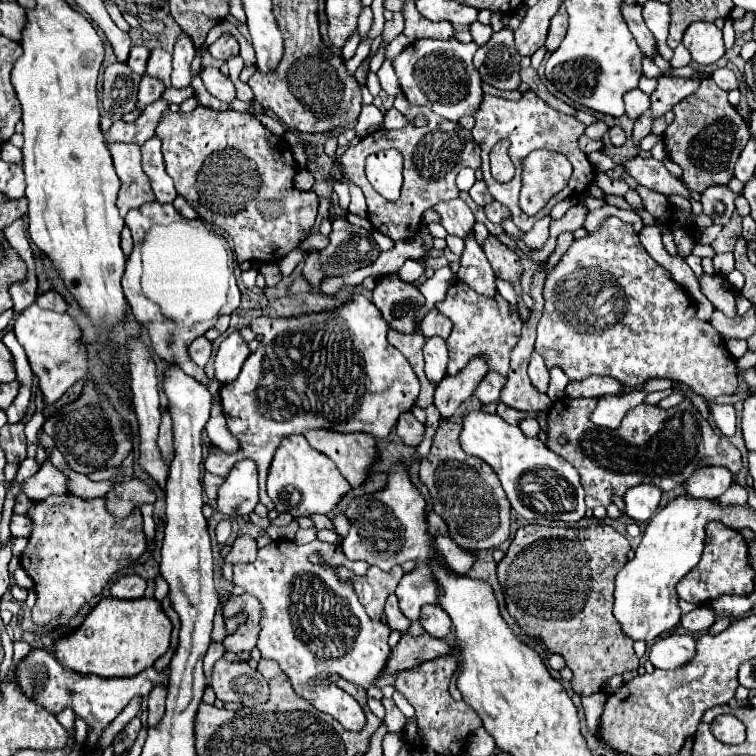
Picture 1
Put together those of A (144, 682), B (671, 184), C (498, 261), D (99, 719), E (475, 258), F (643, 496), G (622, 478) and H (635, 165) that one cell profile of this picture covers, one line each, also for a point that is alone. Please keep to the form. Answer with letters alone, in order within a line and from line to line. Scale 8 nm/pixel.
A D
B H
C
E
F
G

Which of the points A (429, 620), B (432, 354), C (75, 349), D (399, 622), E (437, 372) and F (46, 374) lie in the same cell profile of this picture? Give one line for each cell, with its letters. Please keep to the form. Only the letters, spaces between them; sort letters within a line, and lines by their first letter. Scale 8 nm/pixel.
A
B E
C F
D

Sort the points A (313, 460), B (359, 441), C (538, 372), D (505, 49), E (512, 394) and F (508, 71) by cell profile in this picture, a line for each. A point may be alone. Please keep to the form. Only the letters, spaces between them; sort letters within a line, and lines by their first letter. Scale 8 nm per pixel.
A
B
C
D F
E

